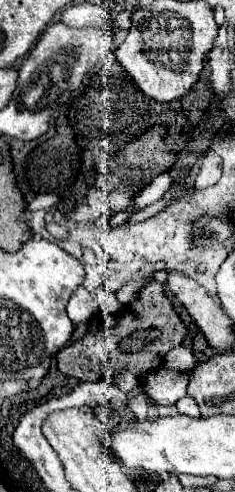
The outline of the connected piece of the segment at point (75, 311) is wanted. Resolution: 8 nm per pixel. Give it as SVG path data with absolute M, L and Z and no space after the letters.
M80 285L80 287L72 293L72 297L70 297L70 301L68 301L68 317L72 319L74 325L78 325L78 323L90 319L94 313L98 313L98 305L94 303L94 299L92 299L92 295L86 291L86 287Z

